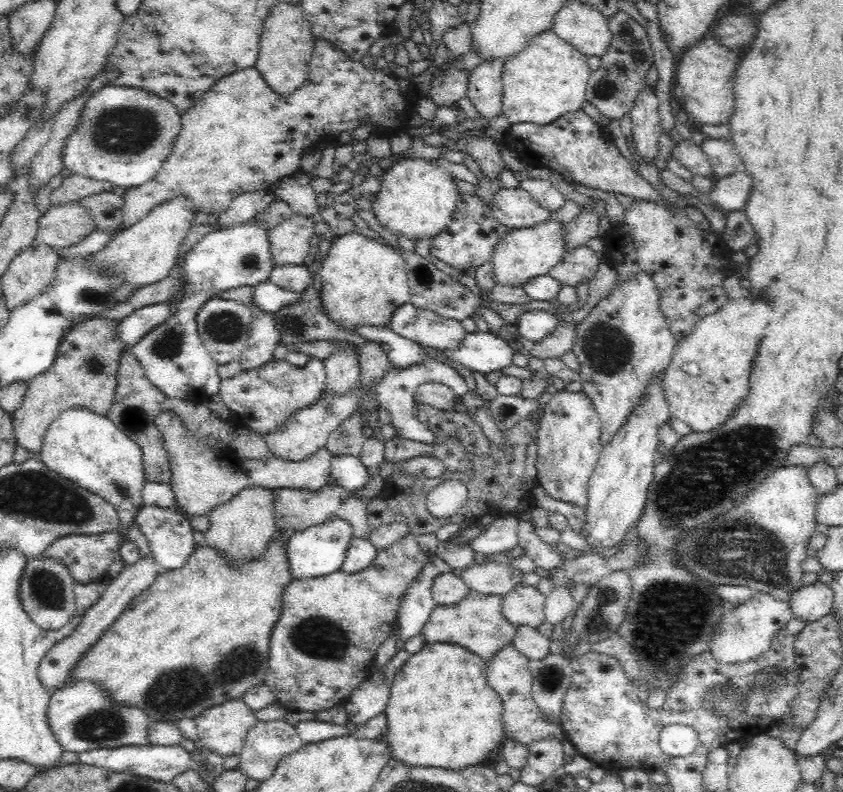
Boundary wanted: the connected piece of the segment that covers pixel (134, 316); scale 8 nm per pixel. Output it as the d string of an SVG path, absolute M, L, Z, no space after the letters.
M151 304L135 310L117 322L115 336L125 346L133 347L151 328L164 322L173 312L167 304Z

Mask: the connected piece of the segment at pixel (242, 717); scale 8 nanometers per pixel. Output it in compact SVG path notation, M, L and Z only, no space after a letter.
M241 698L211 706L195 719L199 746L220 755L239 755L247 732L258 722L253 711Z

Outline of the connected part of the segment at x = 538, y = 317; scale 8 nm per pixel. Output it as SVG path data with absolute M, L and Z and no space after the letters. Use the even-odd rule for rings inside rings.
M539 309L522 314L517 321L519 336L532 340L535 343L550 336L559 324L559 319L552 313Z

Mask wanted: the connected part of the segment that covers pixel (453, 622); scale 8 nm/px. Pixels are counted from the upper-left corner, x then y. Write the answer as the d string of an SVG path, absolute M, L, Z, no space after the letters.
M472 589L460 602L452 606L436 605L424 623L421 633L427 644L448 643L460 645L488 662L503 646L513 642L517 627L501 613L502 597L485 595Z

